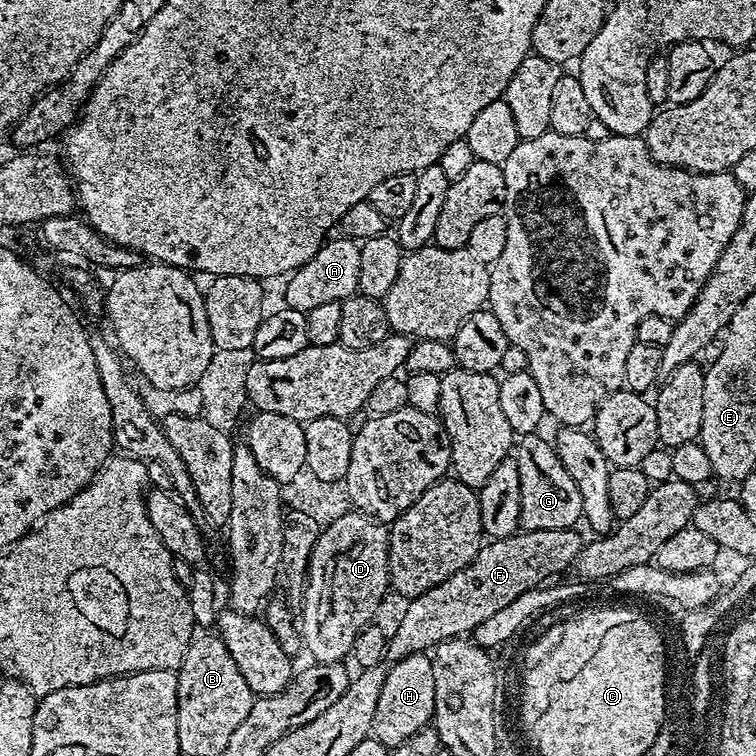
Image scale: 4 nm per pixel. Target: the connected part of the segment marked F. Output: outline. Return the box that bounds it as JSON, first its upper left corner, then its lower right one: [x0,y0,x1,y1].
[387,528,582,662]

